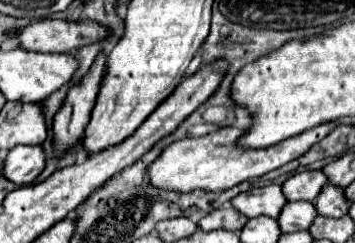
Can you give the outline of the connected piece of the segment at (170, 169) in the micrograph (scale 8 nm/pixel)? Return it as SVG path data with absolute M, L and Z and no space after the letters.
M325 123L311 131L295 135L287 141L281 141L273 147L267 147L267 149L243 149L237 143L237 139L243 135L243 129L221 127L203 137L185 137L181 141L167 145L163 149L163 153L147 167L147 177L149 177L151 185L165 189L165 191L179 191L179 193L189 193L195 189L225 191L241 181L261 177L273 169L301 157L303 153L307 153L311 149L311 145L321 141L331 129L333 129L333 123Z

